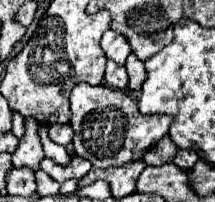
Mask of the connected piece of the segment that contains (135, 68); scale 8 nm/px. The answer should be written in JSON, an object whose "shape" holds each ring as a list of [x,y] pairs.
{"shape":[[[133,53],[129,55],[127,63],[125,63],[125,69],[129,73],[129,89],[131,91],[139,91],[143,87],[143,81],[147,79],[147,71],[145,71],[145,65],[143,61],[139,61]]]}

